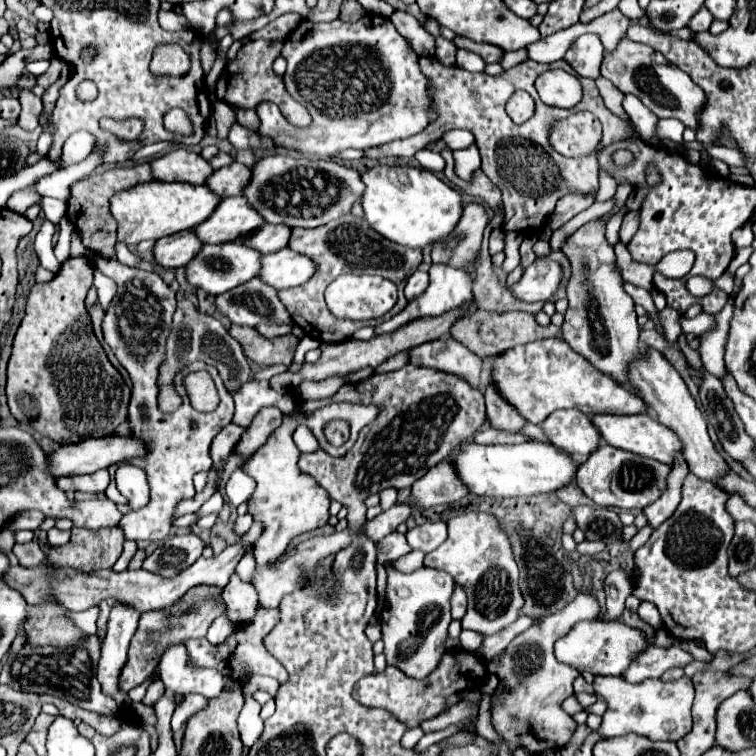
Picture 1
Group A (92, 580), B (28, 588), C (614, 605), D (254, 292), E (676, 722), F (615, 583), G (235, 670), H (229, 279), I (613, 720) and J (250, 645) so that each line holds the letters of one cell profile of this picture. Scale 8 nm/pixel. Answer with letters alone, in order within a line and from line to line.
A B
C F
D
E I
G J
H

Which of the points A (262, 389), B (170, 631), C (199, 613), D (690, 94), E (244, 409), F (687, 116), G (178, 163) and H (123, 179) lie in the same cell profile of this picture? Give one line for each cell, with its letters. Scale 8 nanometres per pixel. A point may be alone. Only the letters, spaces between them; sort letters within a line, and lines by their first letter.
A E
B C
D F
G
H

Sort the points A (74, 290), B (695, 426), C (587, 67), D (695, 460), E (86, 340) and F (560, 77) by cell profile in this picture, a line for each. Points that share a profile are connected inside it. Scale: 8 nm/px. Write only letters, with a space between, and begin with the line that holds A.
A E
B D
C
F

